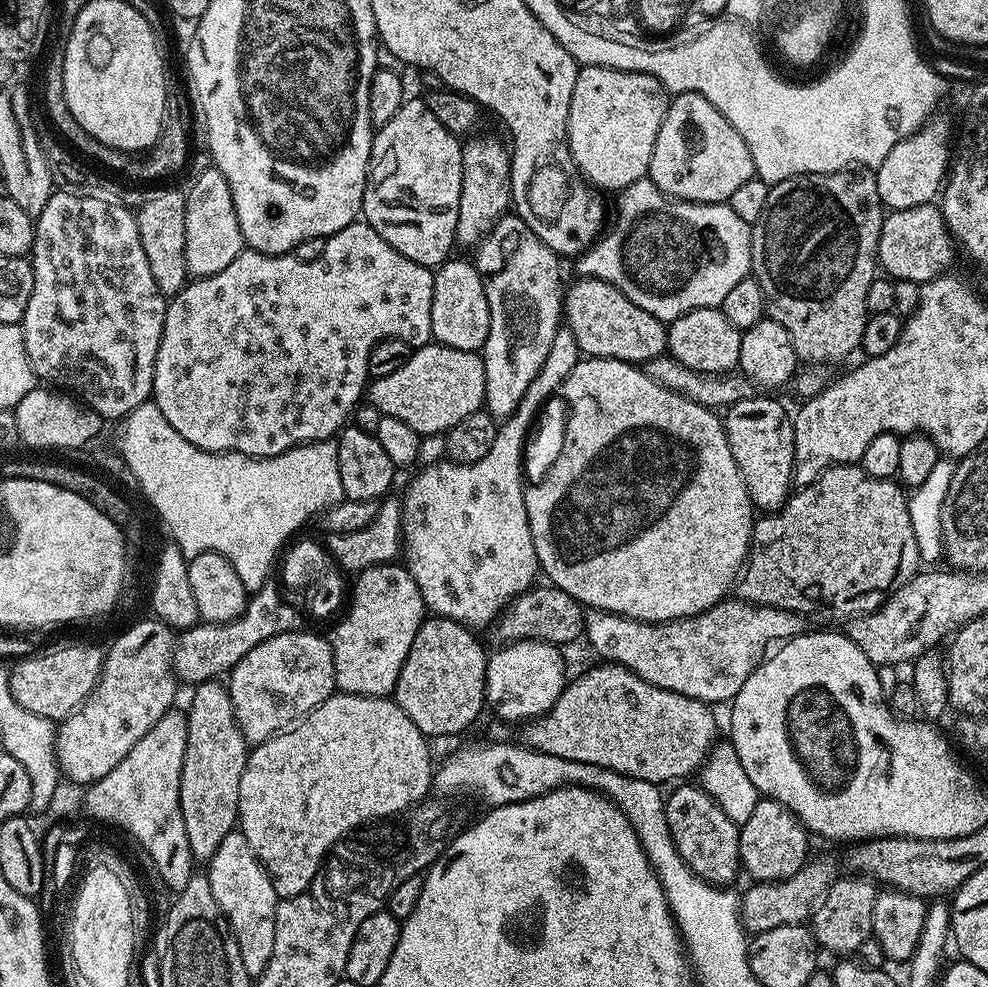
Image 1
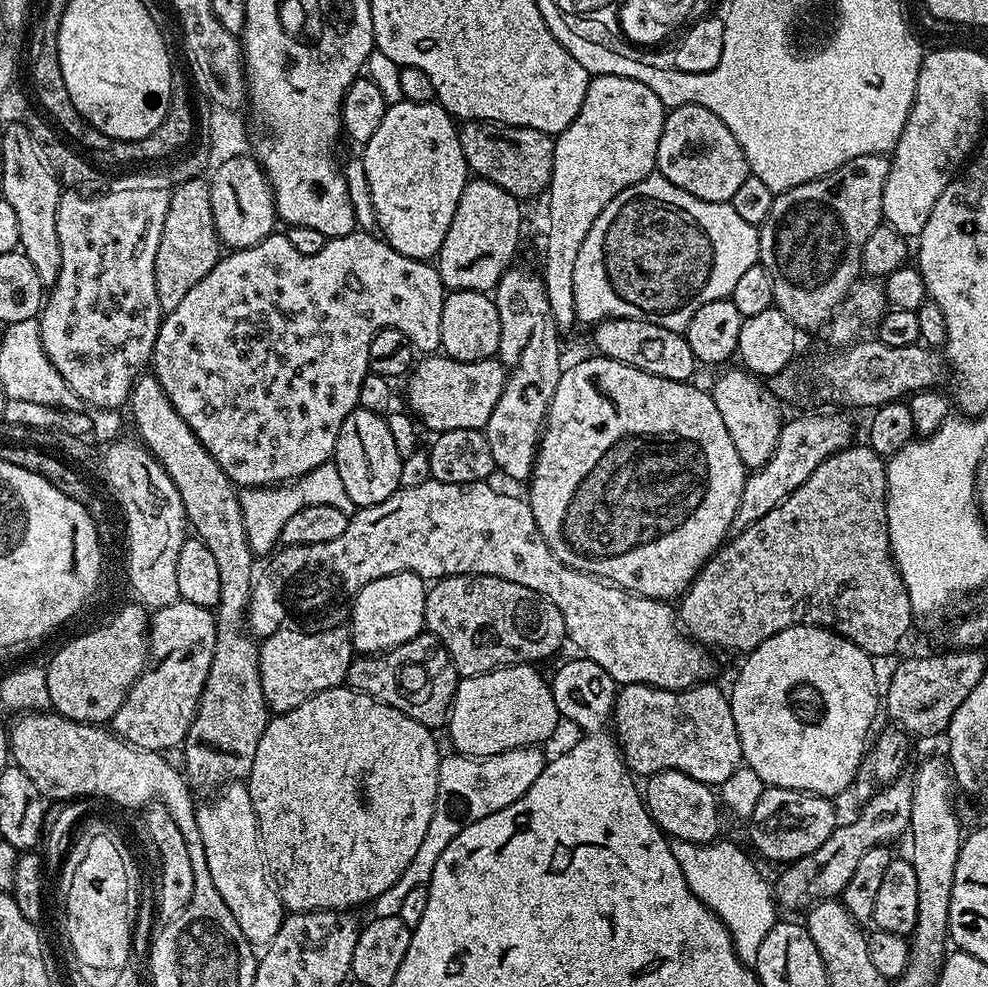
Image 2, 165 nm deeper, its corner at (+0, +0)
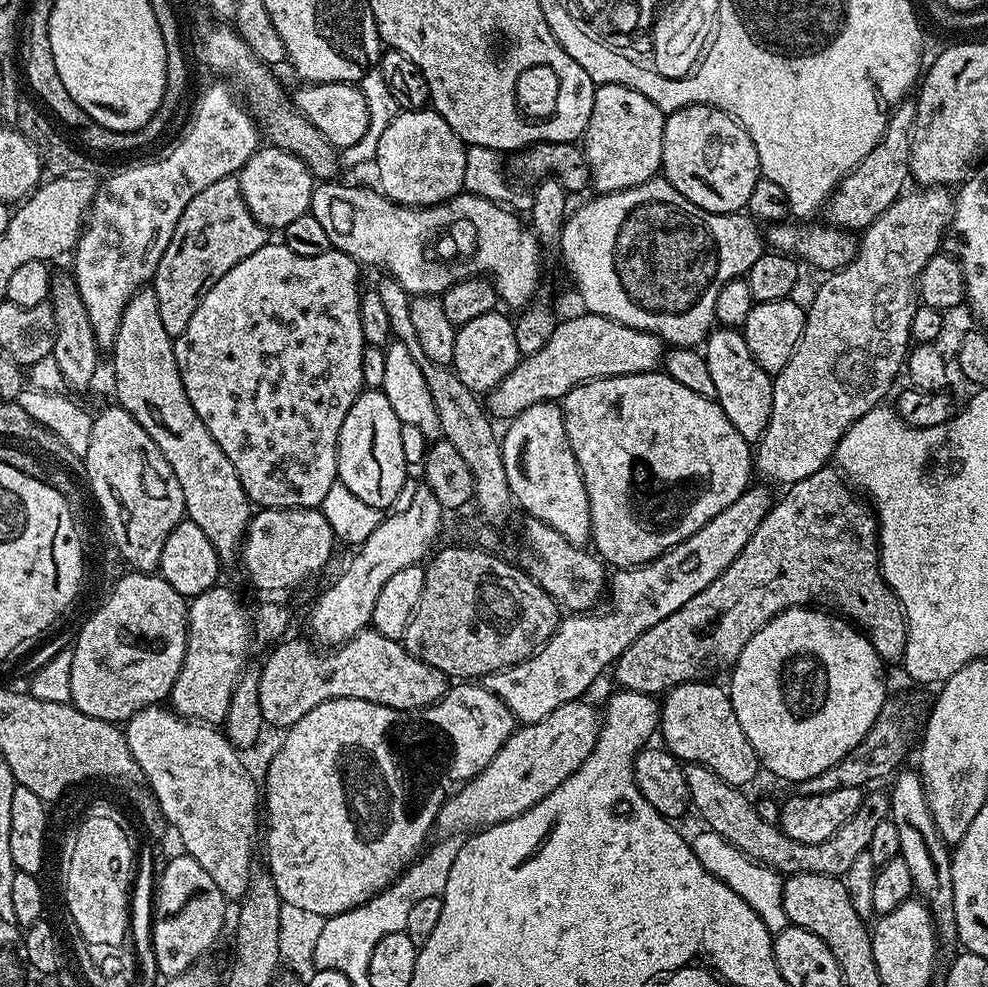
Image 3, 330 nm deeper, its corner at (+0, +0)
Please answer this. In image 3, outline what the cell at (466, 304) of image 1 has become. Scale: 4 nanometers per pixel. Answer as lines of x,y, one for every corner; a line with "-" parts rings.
497,310
481,314
456,329
451,367
458,378
475,394
487,394
492,389
499,388
500,383
512,373
514,366
522,359
518,342
514,342
515,323
511,319
507,320
502,312

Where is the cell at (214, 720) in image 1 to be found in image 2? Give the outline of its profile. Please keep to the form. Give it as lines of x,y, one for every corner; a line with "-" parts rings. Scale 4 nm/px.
141,374
132,384
131,408
132,420
136,423
135,435
166,470
166,474
170,474
182,498
191,531
196,531
193,533
199,540
210,546
210,554
214,554
218,575
222,578
222,594
214,609
214,658
210,662
210,674
206,674
206,686
202,690
196,717
182,745
183,767
187,779
197,789
208,788
211,784
220,786
225,782
240,782
254,766
258,742
270,719
258,670
260,649
246,623
254,575
254,553
248,545
240,492
222,466
214,462
206,446
198,442
194,430
182,422
182,414
174,410
156,376

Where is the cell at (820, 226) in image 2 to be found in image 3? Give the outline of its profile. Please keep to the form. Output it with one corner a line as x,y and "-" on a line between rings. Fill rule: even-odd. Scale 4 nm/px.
905,98
888,117
888,128
884,137
874,146
870,154
858,167
852,169
826,201
827,219
835,227
863,230
874,223
890,205
899,200
909,183
908,163
912,157
912,128
916,124
916,101
-
832,219
832,220
831,220

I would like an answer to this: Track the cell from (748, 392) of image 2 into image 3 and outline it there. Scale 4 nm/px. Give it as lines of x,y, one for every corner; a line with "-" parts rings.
713,327
702,351
706,358
706,366
710,366
710,379
714,382
714,397
720,409
730,418
730,426
742,434
749,442
759,442
764,437
766,426
772,413
772,381
773,377
758,366
754,354
750,354
750,346
746,346
746,338
739,328

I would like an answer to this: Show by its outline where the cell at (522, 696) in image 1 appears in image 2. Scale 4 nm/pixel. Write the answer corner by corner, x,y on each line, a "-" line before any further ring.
512,664
509,668
495,668
492,672
487,672
481,676
465,676
456,685
456,693
452,699
452,707
448,713
446,721
446,729
448,728
448,736
452,739
452,744
457,753
461,756
493,756
494,754
502,754
506,750
514,750
515,748
531,748
533,746
543,745
543,740
548,740
556,732
556,727
562,724
562,717
558,706
554,706
554,694
552,693
552,685
539,672
539,667
531,664

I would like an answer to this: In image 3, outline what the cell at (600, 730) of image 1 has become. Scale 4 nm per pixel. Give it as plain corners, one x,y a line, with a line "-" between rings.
704,682
680,684
663,697
659,727
662,736
664,732
663,747
681,762
701,764
726,783
745,786
755,778
756,771
761,771
760,759
750,746
750,738
738,726
731,695
716,684
700,683

